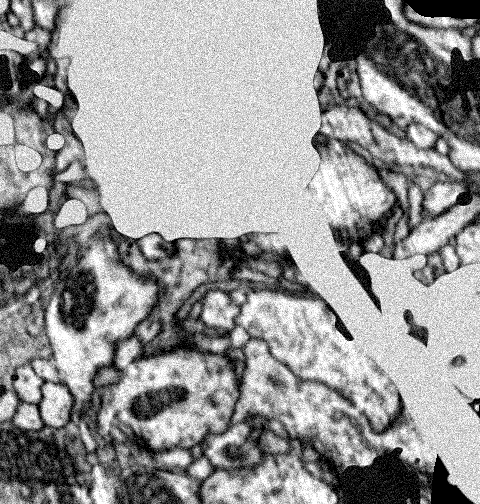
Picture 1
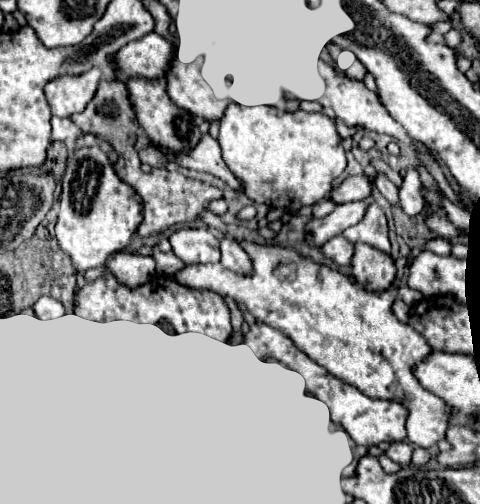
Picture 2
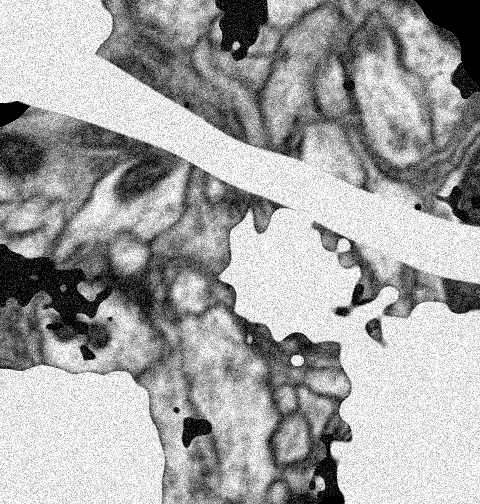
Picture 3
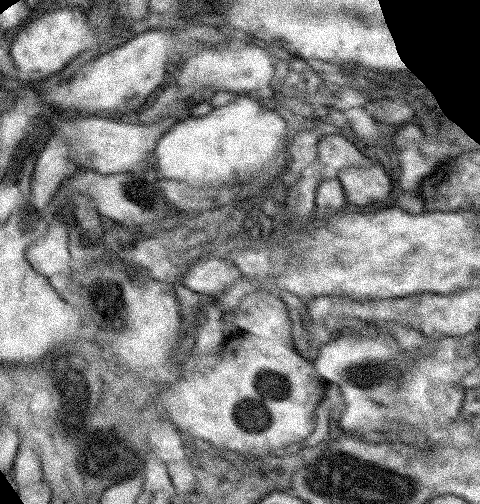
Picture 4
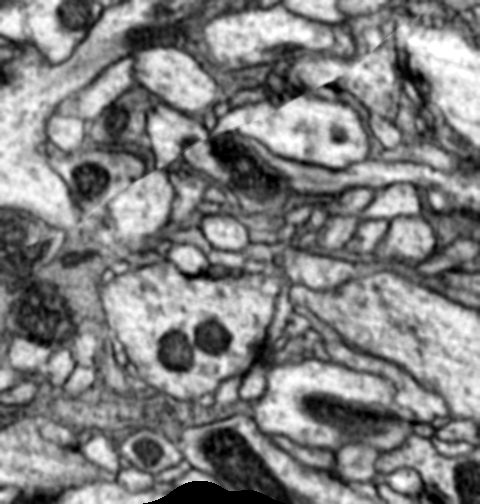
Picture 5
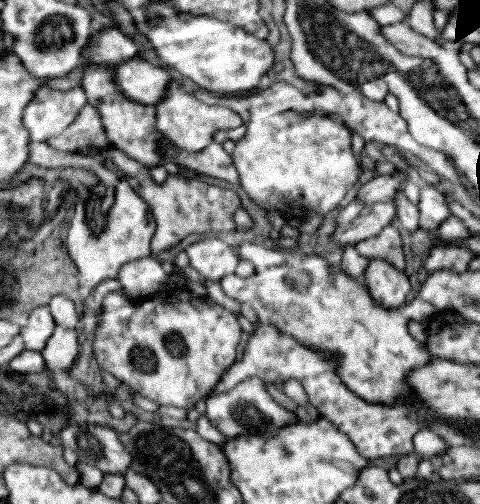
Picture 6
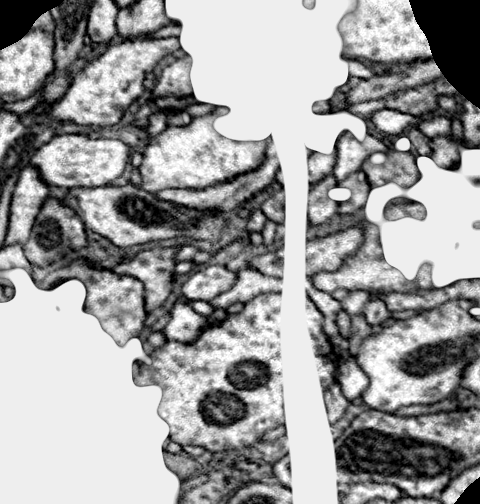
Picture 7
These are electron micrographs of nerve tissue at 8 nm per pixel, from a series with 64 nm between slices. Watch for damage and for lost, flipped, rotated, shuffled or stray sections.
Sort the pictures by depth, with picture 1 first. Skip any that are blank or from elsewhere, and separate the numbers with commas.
1, 3, 6, 2, 4, 7, 5

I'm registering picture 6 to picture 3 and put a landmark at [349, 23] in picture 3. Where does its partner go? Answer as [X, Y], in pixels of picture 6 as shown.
[118, 26]

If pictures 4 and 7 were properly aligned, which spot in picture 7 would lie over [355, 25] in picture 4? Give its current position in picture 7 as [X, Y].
[369, 18]

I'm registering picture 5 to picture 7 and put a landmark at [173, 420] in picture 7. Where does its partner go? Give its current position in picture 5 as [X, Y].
[137, 335]

